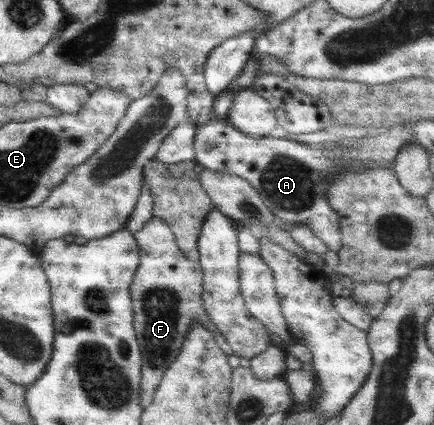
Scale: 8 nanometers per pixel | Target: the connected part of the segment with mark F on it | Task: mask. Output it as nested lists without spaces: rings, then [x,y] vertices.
[[[152,217],[141,230],[134,232],[139,248],[139,265],[135,270],[129,291],[134,311],[134,332],[142,355],[140,406],[146,408],[155,395],[165,370],[176,360],[191,324],[199,320],[212,333],[216,344],[226,354],[233,350],[220,334],[217,326],[205,313],[203,293],[203,270],[196,260],[190,260],[178,248],[169,224],[161,218]]]

